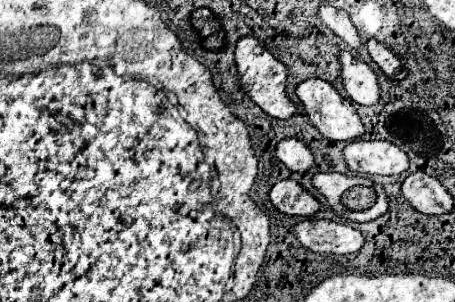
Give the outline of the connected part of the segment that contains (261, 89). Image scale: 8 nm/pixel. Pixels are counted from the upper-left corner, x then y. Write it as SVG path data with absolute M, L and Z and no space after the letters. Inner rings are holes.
M240 37L234 49L234 61L238 69L240 89L270 117L288 119L294 115L294 103L286 97L286 67L272 57L272 53L254 37Z

